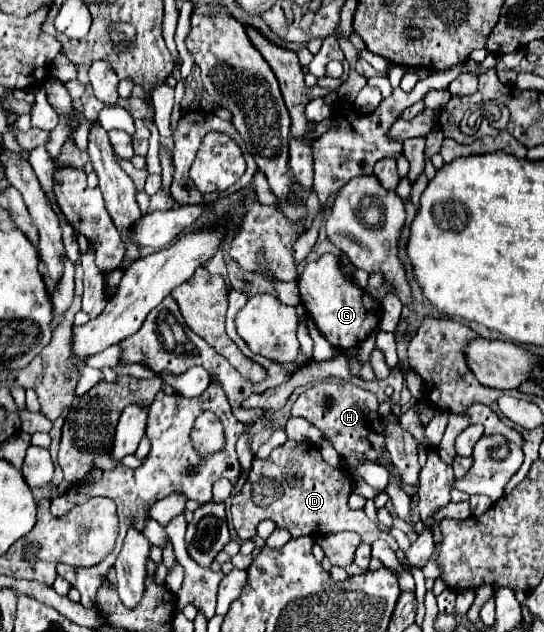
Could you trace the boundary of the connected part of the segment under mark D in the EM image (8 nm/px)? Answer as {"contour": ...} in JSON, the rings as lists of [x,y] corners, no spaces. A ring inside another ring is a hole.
{"contour":[[[285,442],[273,448],[273,452],[267,458],[259,456],[253,458],[247,482],[231,504],[233,526],[241,540],[251,540],[257,534],[257,524],[269,518],[279,528],[289,530],[293,538],[325,536],[333,532],[351,530],[361,536],[361,542],[373,544],[375,540],[383,538],[387,540],[391,550],[397,550],[397,542],[387,530],[371,522],[363,510],[349,510],[347,498],[351,494],[351,488],[353,488],[351,474],[327,466],[315,444]]]}

